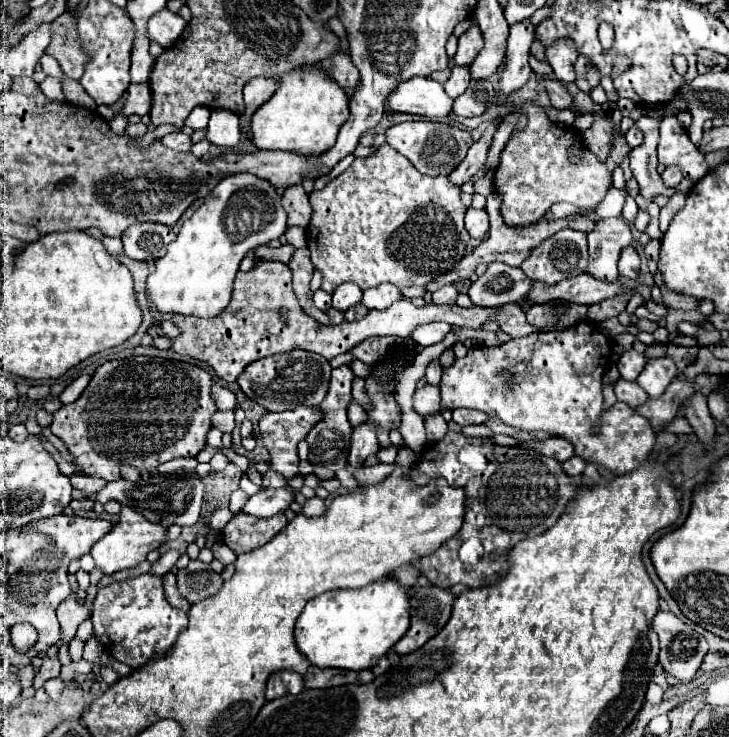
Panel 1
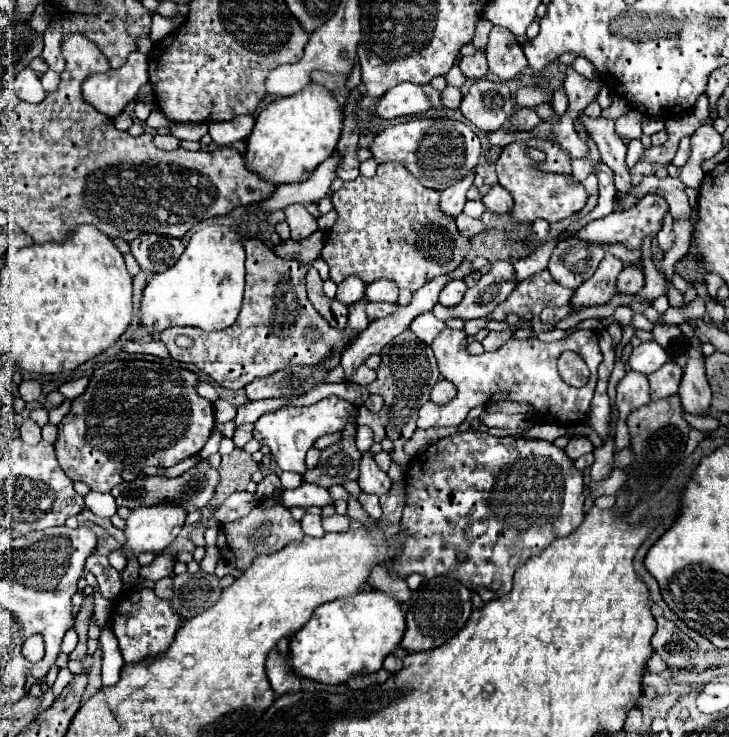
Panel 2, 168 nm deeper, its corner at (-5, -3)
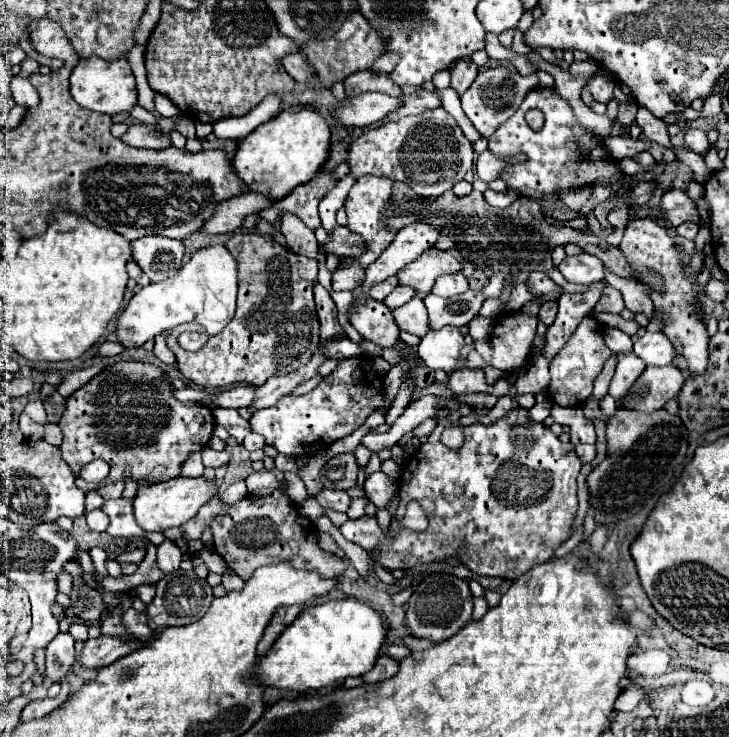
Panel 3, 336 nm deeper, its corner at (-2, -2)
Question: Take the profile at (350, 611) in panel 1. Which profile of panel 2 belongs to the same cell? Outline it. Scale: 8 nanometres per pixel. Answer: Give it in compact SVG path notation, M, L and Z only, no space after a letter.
M364 590L318 606L310 622L292 636L288 664L298 678L320 684L344 684L354 676L378 672L384 658L400 644L404 630L406 622L400 604L390 594Z

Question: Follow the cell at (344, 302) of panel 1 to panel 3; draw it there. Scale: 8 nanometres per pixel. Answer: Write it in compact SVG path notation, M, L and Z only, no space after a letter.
M359 265L343 267L333 273L333 291L353 291L357 289L365 279L365 271Z

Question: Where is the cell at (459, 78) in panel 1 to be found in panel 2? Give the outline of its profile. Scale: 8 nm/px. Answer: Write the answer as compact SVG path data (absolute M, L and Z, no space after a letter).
M446 86L440 94L440 100L446 108L458 108L460 102L462 102L462 92L460 88L454 88L454 86Z

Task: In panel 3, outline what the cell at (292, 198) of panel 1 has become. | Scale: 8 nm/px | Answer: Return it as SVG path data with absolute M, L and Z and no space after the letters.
M285 213L281 217L281 229L279 229L285 239L287 239L287 245L293 253L299 253L299 255L305 255L305 257L313 257L317 259L319 255L319 245L317 245L317 239L315 239L315 233L293 213Z

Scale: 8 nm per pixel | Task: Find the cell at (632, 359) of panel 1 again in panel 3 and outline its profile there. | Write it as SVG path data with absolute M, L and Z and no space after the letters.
M645 331L633 345L633 353L645 361L645 365L669 365L675 349L661 331Z

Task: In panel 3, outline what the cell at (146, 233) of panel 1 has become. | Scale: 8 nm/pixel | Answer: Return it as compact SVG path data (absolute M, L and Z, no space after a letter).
M159 235L141 237L131 243L133 259L151 281L165 281L177 273L183 263L185 245L177 239L165 239Z

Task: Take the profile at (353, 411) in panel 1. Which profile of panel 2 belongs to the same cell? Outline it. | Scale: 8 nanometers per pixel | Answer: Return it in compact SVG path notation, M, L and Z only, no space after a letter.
M358 426L356 446L358 446L358 450L362 454L364 454L364 450L370 450L370 446L372 446L372 430L368 426Z

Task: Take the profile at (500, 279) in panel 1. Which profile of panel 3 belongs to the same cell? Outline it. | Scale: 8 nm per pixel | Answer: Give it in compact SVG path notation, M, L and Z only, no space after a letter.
M471 289L449 299L429 293L425 297L425 307L429 313L431 329L441 329L443 325L455 325L455 327L467 325L473 317L477 317L485 299L487 297L481 291Z

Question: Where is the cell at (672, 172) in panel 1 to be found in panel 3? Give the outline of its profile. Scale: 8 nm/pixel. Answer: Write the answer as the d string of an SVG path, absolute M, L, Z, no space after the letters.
M689 127L685 131L685 145L691 151L699 153L699 155L705 155L709 151L709 147L711 147L711 143L707 139L707 133L703 129L695 129L695 127Z

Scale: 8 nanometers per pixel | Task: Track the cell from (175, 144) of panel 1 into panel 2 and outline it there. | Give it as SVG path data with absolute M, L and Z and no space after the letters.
M156 134L156 136L154 136L154 146L160 148L160 150L174 150L174 148L180 146L180 140L174 138L174 136L170 136L170 134L168 134L168 136Z

